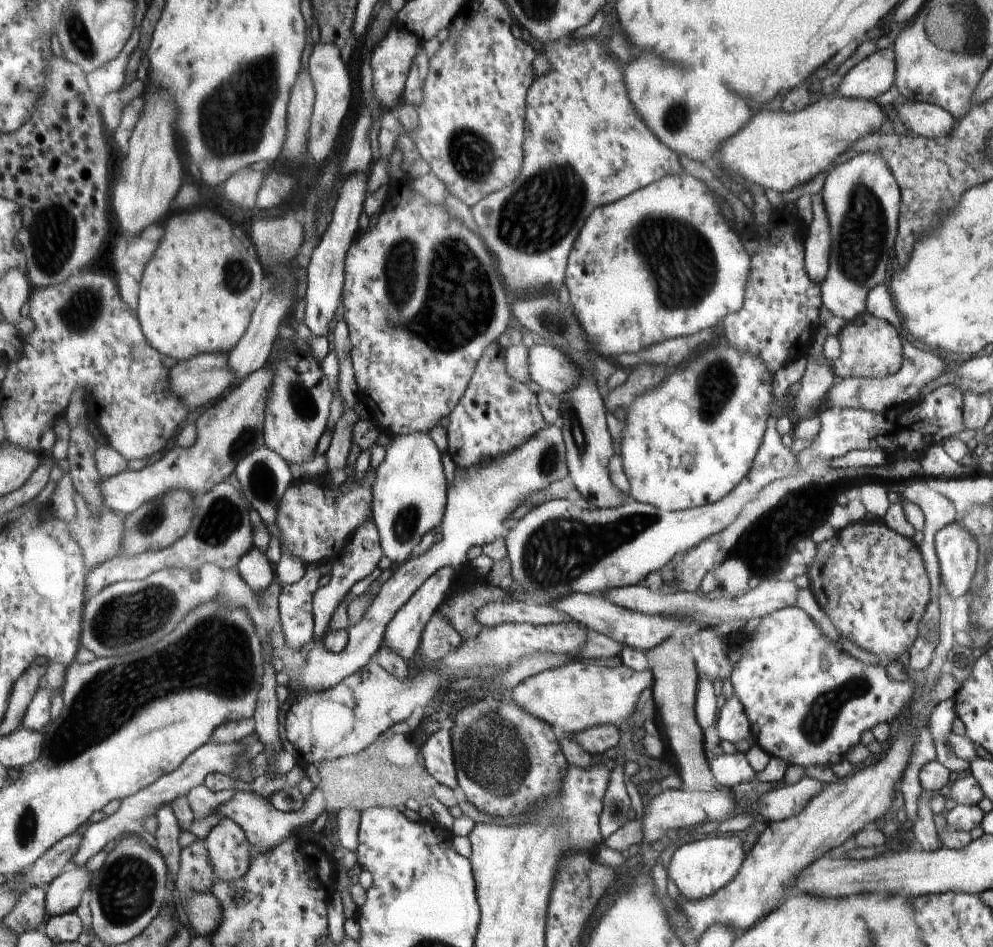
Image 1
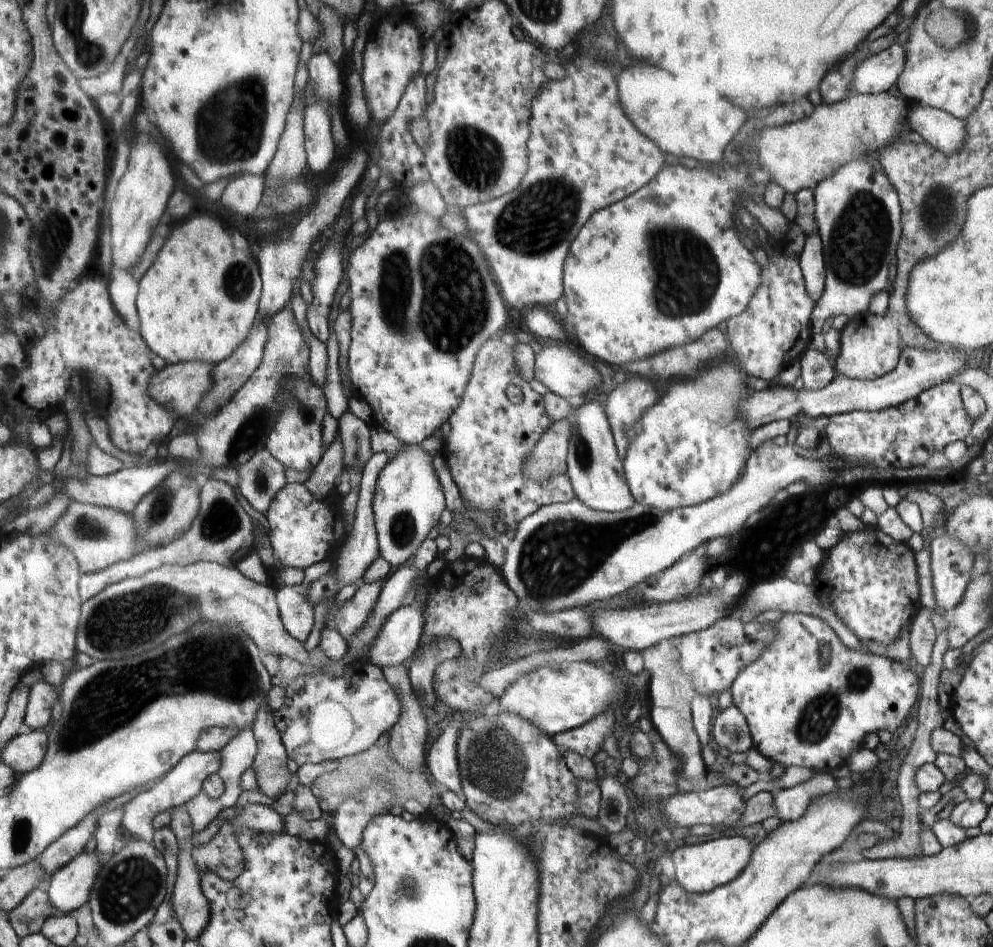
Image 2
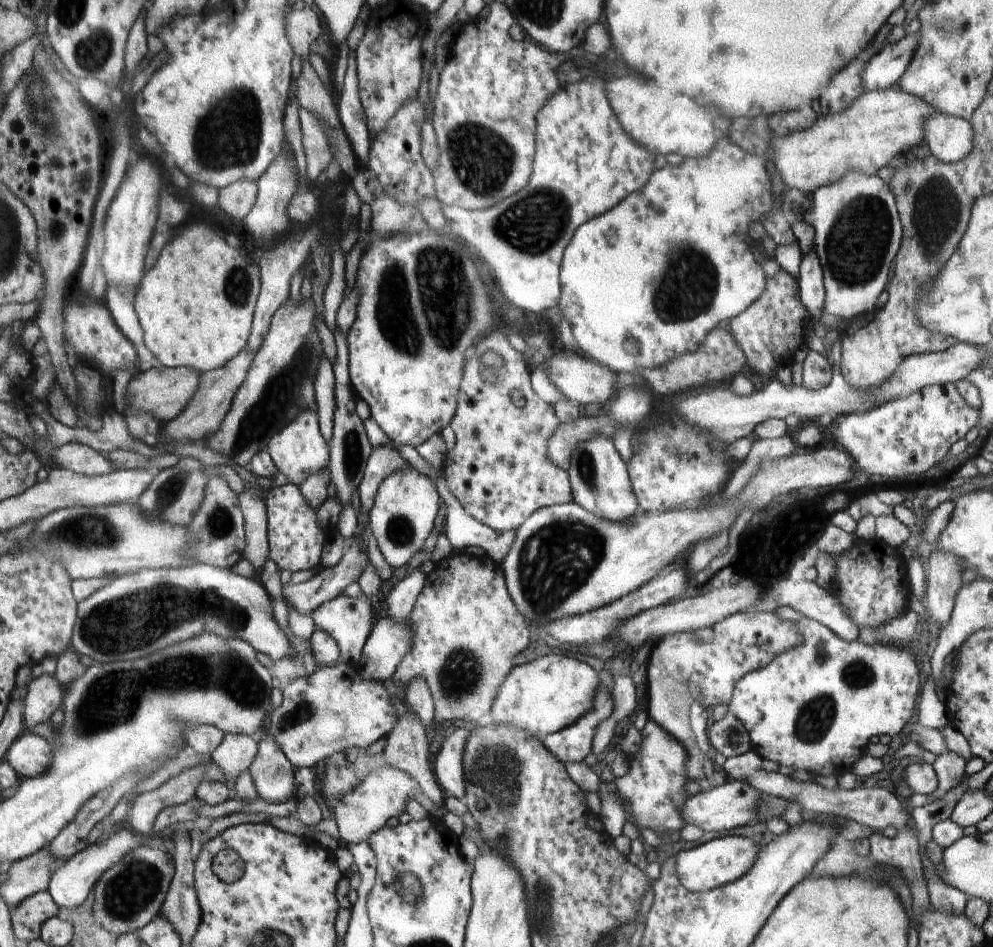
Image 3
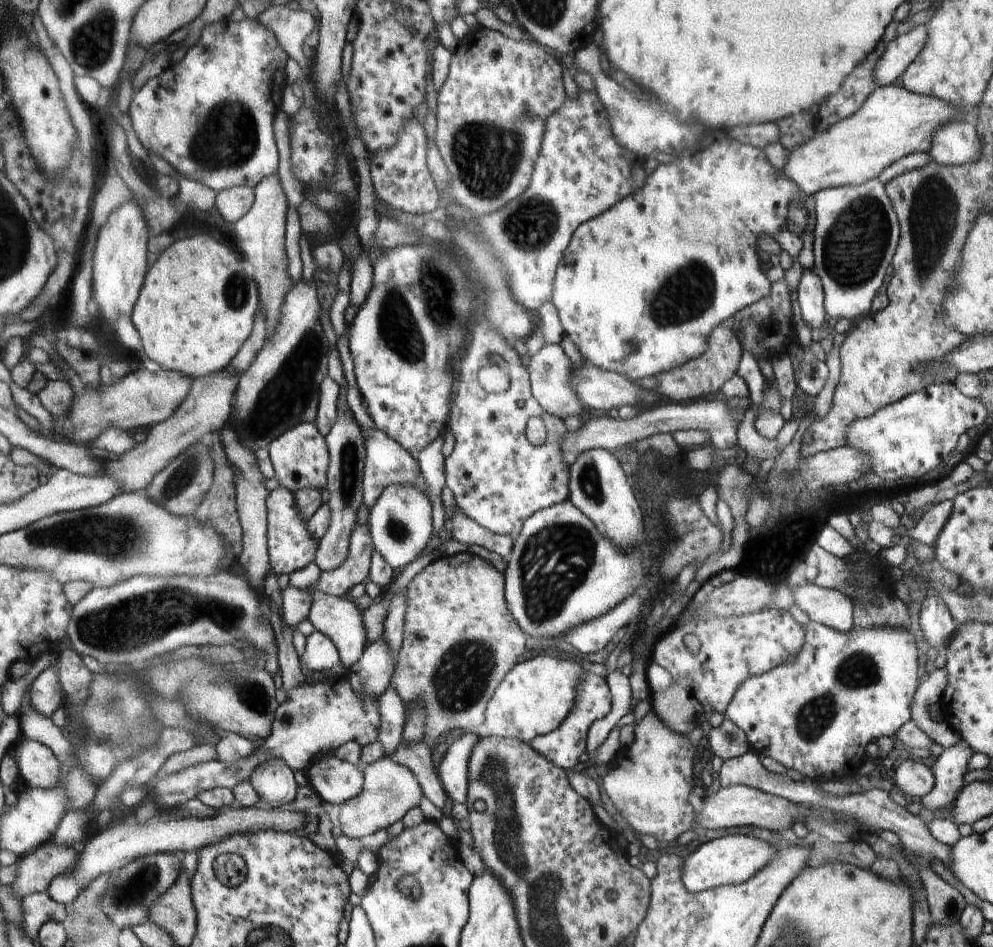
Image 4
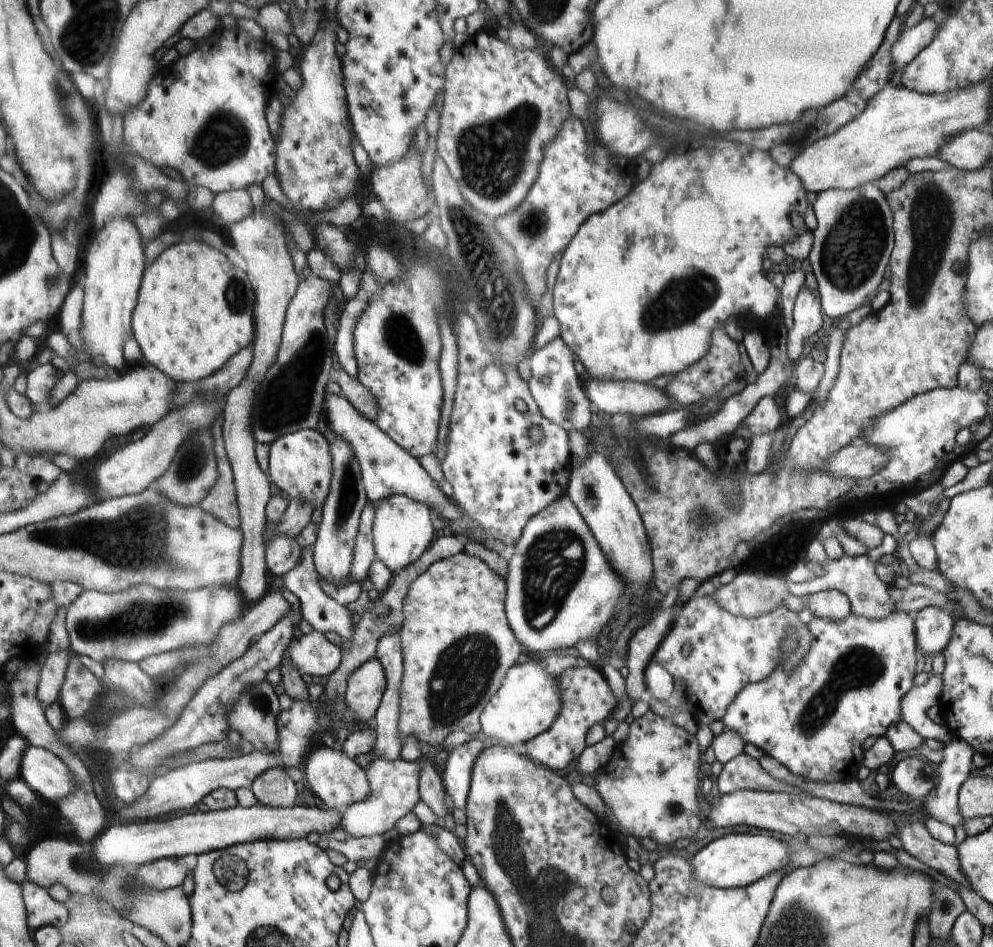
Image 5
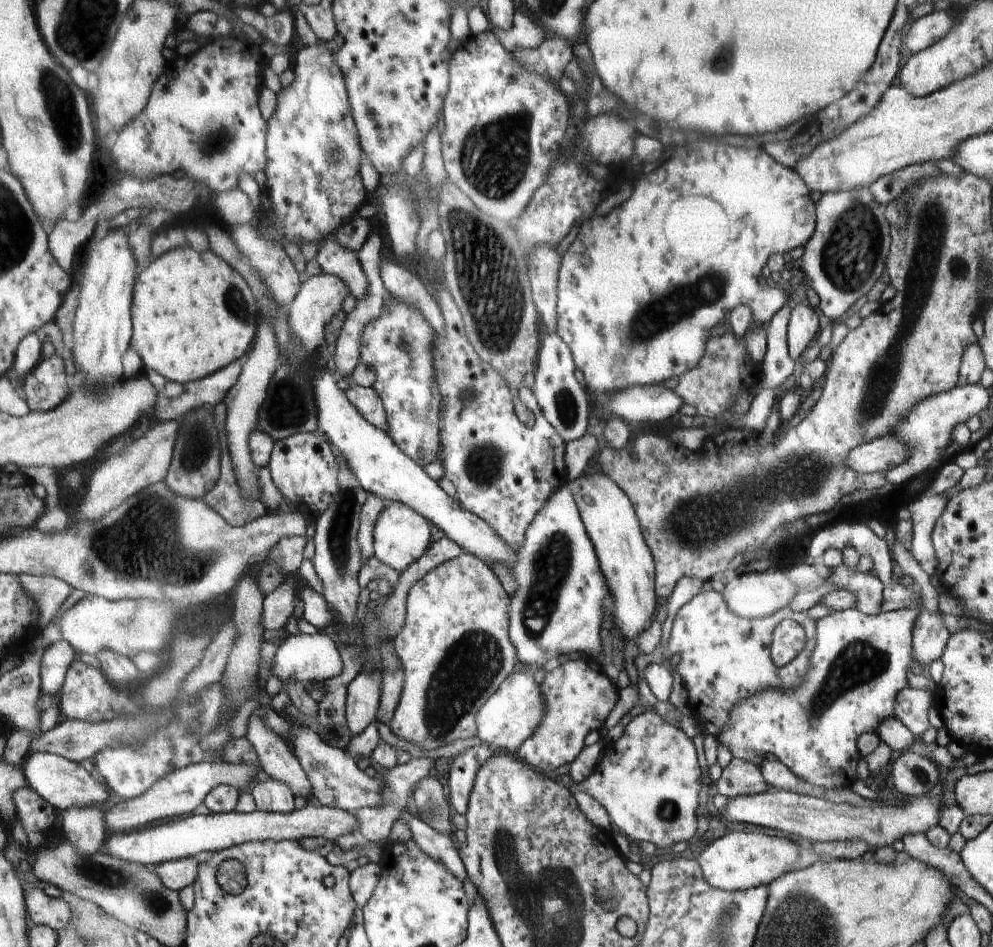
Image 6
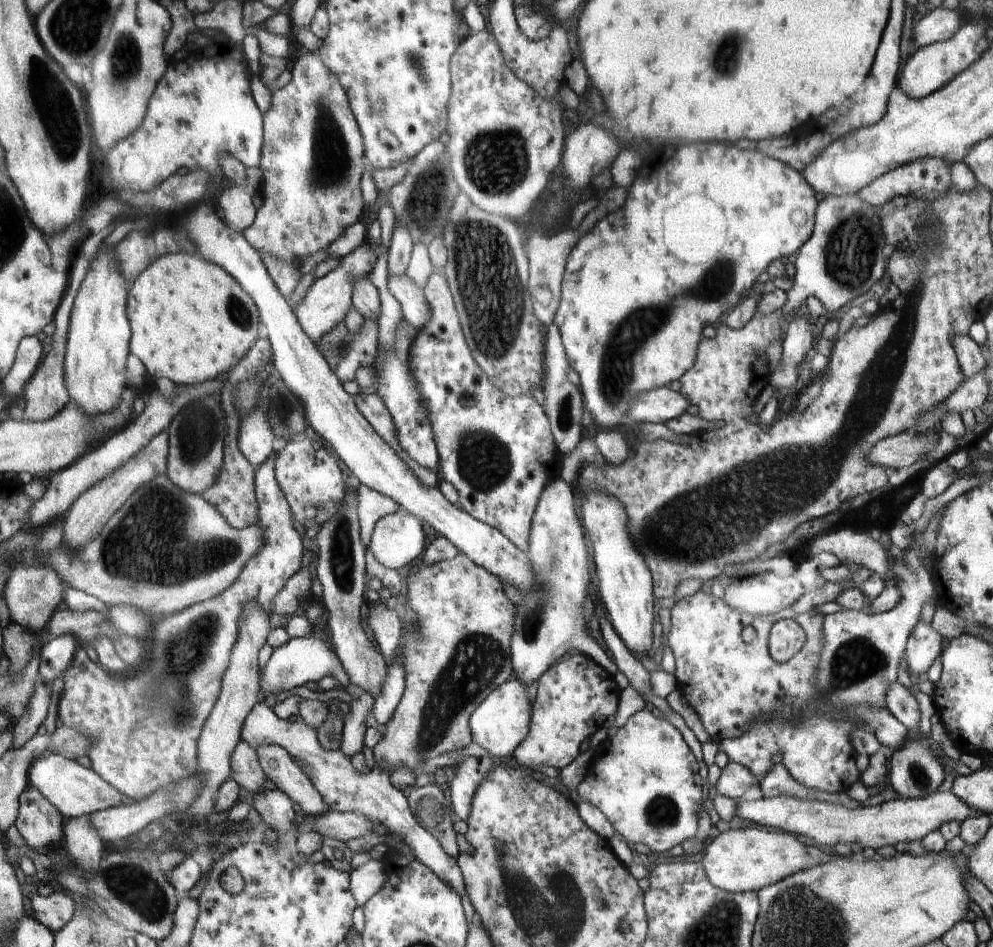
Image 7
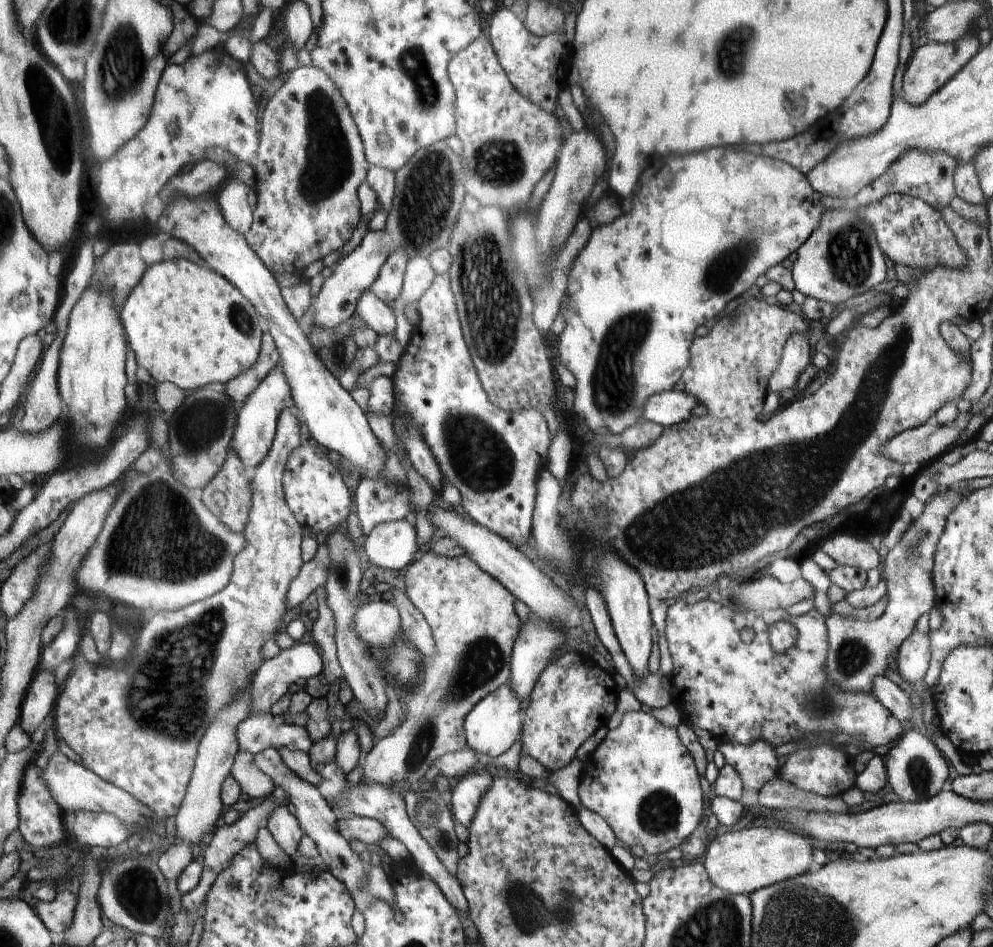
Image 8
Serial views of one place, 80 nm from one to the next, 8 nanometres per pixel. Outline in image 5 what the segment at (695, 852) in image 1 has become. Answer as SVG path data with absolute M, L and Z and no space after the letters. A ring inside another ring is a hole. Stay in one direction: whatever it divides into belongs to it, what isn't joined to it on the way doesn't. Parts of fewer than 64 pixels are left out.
M766 834L725 835L707 844L692 857L689 861L692 868L691 880L696 884L722 889L749 886L760 881L760 878L788 866L790 864L788 852L790 850L786 846L786 854L784 854L784 842Z

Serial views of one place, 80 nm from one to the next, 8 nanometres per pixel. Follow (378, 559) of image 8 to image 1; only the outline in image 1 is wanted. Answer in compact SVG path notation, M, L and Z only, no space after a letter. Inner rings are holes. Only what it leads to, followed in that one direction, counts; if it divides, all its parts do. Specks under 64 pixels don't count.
M428 432L394 436L372 484L372 518L379 533L383 556L394 564L404 563L420 538L436 528L446 506L446 476L442 454Z

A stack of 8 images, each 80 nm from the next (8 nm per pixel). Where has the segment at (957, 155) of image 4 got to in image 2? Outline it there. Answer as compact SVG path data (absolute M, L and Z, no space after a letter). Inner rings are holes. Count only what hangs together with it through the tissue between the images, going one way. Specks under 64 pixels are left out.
M916 104L911 110L908 124L927 144L944 154L954 154L964 148L966 123L940 109Z

